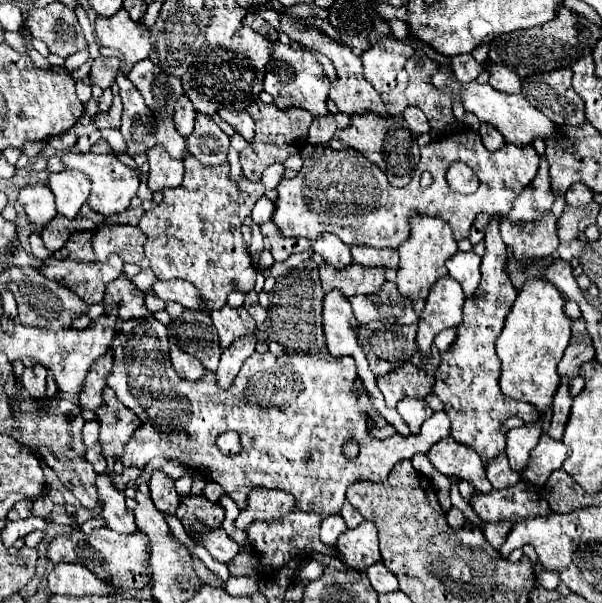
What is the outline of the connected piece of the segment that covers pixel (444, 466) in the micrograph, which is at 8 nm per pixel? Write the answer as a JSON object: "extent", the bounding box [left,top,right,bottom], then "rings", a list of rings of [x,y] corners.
{"extent":[428,437,492,493],"rings":[[[452,437],[434,443],[432,449],[428,451],[428,459],[440,473],[448,477],[456,475],[460,479],[470,481],[476,491],[480,493],[492,491],[492,485],[486,479],[486,467],[480,461],[480,457],[476,457],[476,453],[472,453],[472,449],[468,449],[466,445],[452,441]]]}

